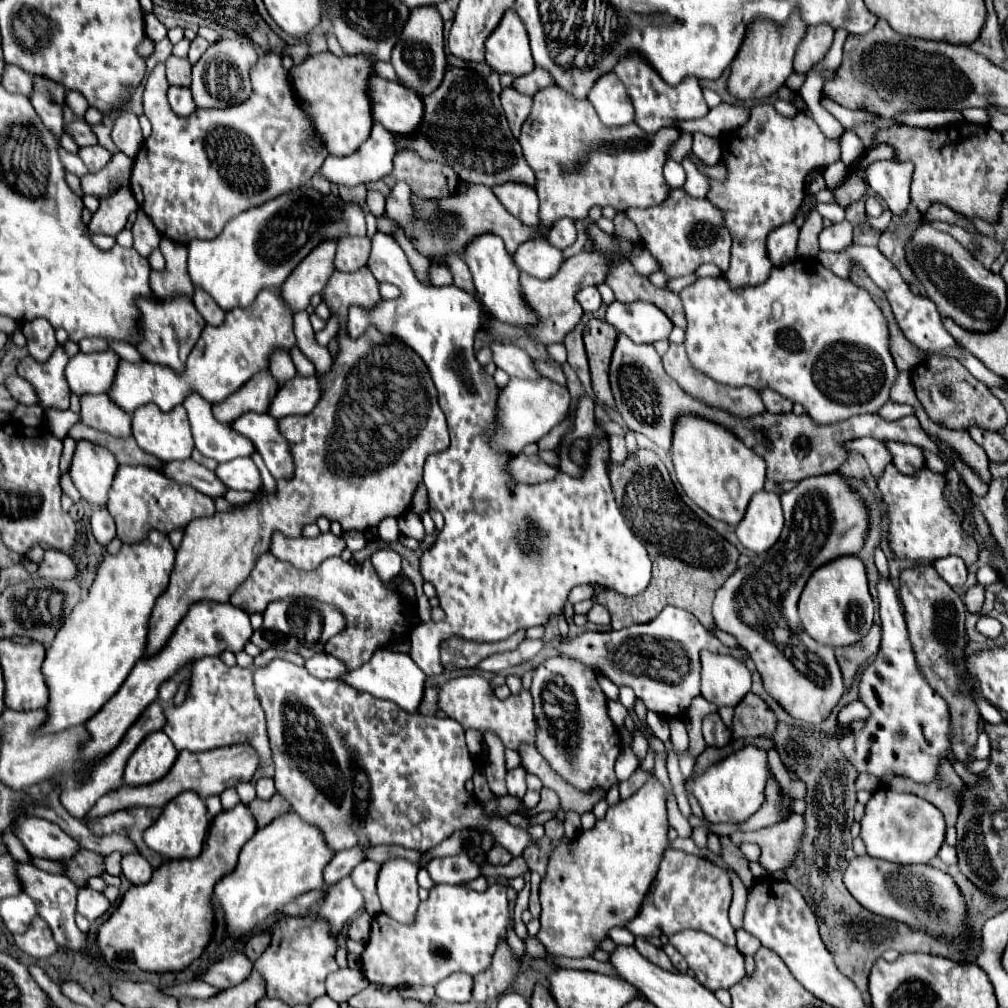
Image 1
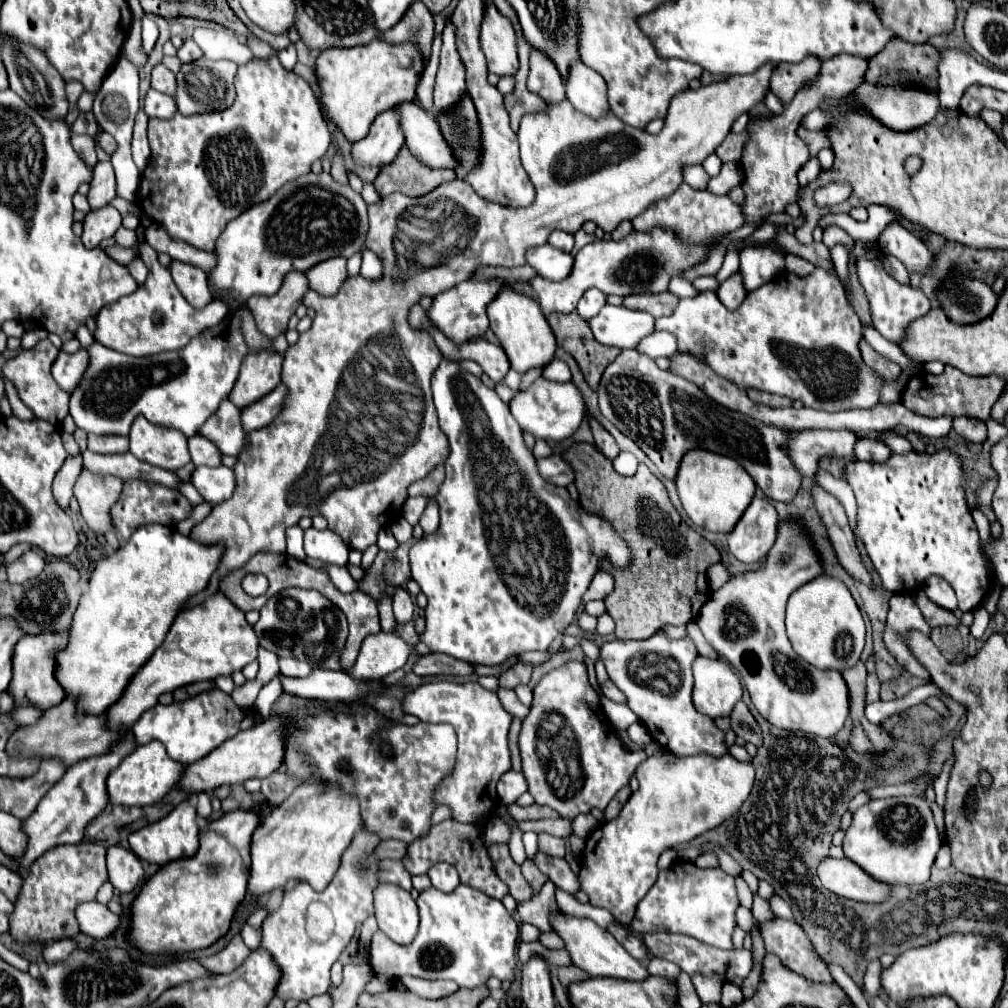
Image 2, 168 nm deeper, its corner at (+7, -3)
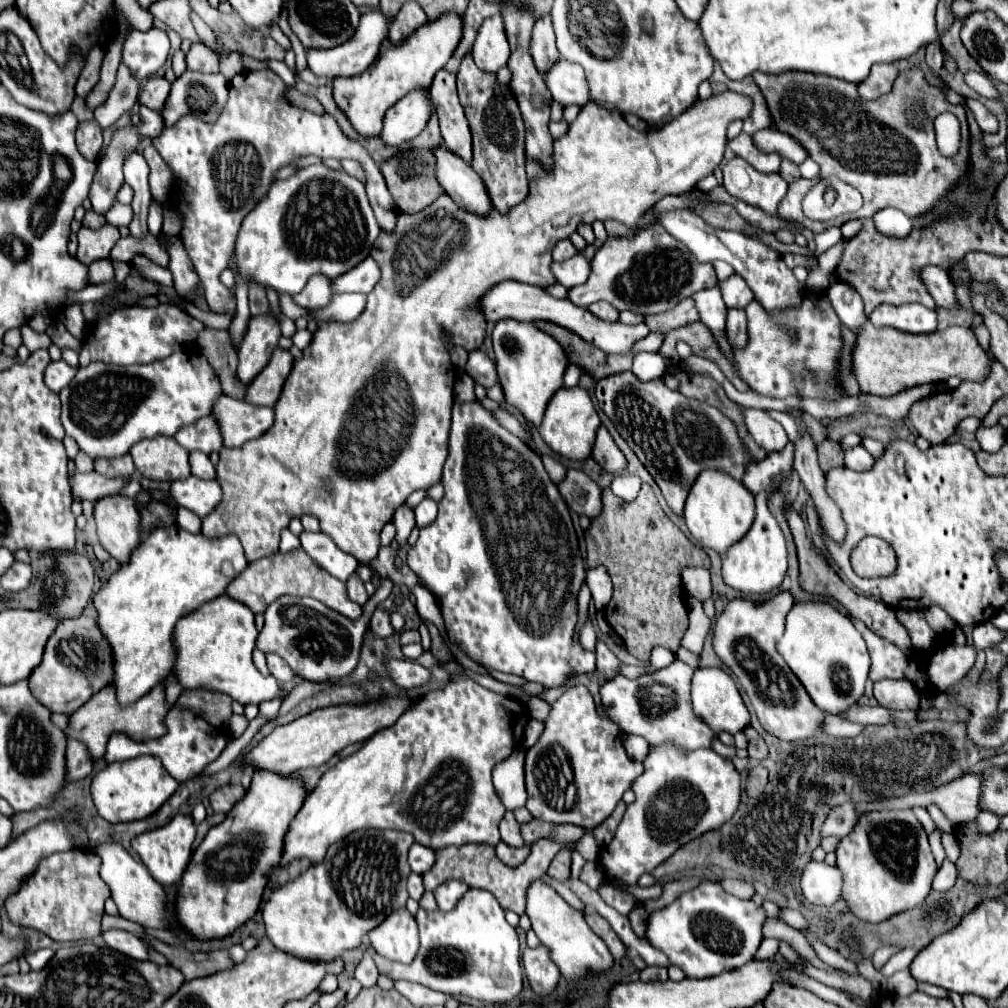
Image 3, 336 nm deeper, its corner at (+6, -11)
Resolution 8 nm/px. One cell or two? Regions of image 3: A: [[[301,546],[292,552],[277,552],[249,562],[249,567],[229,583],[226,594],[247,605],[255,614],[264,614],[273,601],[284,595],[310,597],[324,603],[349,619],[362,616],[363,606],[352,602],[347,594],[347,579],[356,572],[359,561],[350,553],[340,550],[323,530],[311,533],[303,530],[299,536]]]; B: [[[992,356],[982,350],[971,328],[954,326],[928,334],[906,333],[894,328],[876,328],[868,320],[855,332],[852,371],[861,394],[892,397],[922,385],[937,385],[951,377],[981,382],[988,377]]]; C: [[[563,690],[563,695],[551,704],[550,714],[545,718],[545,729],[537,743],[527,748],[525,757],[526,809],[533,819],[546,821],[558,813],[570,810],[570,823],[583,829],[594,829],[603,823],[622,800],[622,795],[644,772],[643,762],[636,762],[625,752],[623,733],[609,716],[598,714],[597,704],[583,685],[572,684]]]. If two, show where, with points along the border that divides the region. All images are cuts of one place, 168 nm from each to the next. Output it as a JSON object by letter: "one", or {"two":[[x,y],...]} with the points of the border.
{"A":{"two":[[302,546],[303,550],[313,560],[332,575],[346,582]]},"B":"one","C":"one"}

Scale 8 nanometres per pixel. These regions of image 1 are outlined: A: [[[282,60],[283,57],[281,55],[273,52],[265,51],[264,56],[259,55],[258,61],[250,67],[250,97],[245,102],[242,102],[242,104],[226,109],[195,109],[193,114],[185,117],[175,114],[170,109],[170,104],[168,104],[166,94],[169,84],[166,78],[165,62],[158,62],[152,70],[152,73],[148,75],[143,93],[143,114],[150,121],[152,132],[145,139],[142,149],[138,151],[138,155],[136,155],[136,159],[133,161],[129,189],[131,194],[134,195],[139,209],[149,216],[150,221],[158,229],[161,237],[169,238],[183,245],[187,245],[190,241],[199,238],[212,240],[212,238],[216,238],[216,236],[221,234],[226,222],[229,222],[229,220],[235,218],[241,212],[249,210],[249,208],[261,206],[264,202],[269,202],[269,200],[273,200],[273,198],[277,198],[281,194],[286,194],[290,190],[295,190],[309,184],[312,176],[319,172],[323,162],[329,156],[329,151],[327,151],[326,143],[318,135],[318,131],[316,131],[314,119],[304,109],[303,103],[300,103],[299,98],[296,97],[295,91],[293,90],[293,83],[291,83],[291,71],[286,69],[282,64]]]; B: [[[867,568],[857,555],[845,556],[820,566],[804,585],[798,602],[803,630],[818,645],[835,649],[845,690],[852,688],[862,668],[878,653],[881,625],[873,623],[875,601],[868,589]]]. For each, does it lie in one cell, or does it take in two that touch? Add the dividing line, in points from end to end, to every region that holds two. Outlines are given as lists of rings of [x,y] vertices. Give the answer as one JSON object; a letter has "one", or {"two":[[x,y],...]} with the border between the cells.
{"A":"one","B":{"two":[[873,623],[860,641],[835,649]]}}

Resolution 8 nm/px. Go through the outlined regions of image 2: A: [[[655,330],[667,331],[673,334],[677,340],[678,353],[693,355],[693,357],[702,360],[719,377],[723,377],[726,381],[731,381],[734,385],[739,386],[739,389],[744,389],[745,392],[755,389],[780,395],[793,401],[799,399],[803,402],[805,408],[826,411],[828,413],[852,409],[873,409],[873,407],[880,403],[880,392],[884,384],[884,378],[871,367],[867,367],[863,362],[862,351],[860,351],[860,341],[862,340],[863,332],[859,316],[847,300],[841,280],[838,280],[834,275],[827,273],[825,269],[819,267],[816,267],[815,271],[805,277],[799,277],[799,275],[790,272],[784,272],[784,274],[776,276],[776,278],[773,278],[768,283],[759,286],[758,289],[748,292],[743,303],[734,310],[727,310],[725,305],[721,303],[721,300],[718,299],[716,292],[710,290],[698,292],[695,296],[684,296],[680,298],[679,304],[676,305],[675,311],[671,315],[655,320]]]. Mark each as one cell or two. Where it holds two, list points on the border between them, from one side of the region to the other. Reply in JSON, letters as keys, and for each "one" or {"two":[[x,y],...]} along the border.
{"A":"one"}

